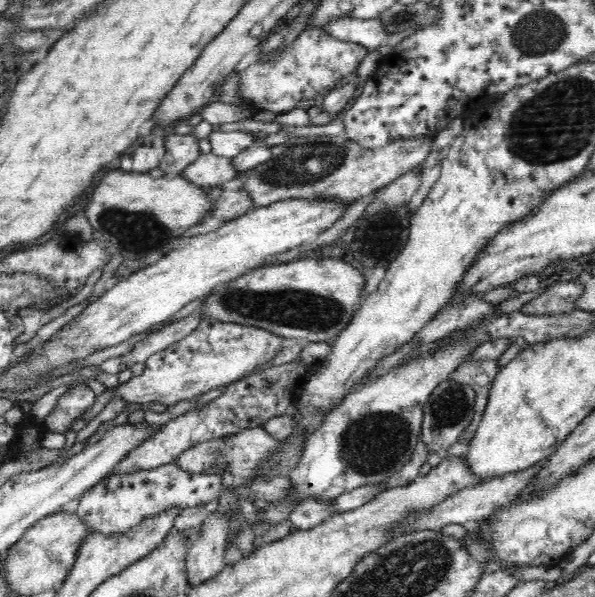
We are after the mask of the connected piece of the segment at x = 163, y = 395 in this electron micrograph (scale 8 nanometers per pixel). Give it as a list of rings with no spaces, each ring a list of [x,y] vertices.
[[[203,317],[189,336],[154,352],[144,362],[143,374],[131,376],[128,381],[113,387],[113,400],[142,405],[160,402],[167,407],[173,406],[179,400],[191,400],[257,372],[255,368],[271,360],[281,349],[281,336],[268,330]]]

